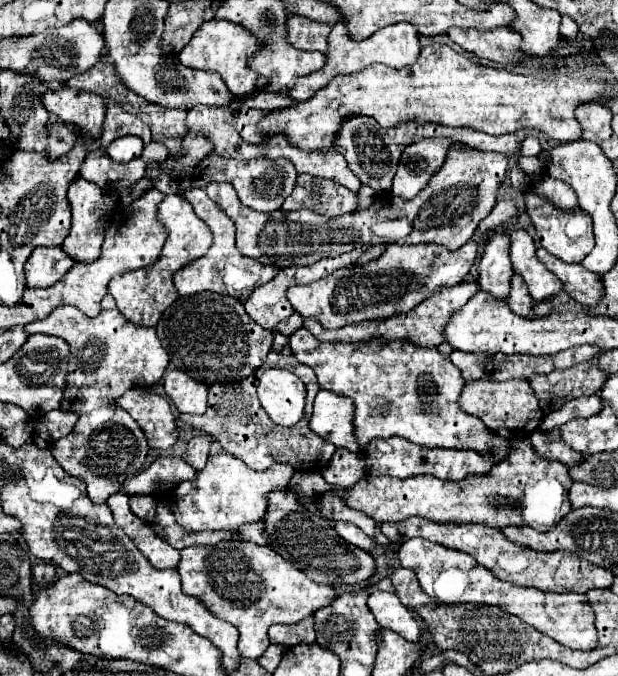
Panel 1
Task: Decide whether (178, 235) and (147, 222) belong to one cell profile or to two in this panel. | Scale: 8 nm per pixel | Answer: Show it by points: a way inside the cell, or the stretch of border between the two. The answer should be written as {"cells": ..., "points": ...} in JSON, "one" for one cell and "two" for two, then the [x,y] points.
{"cells":"two","points":[[148,266],[152,265],[152,262],[159,258],[168,237],[168,232],[166,232],[164,225],[158,220],[158,204],[161,204],[166,196]]}

